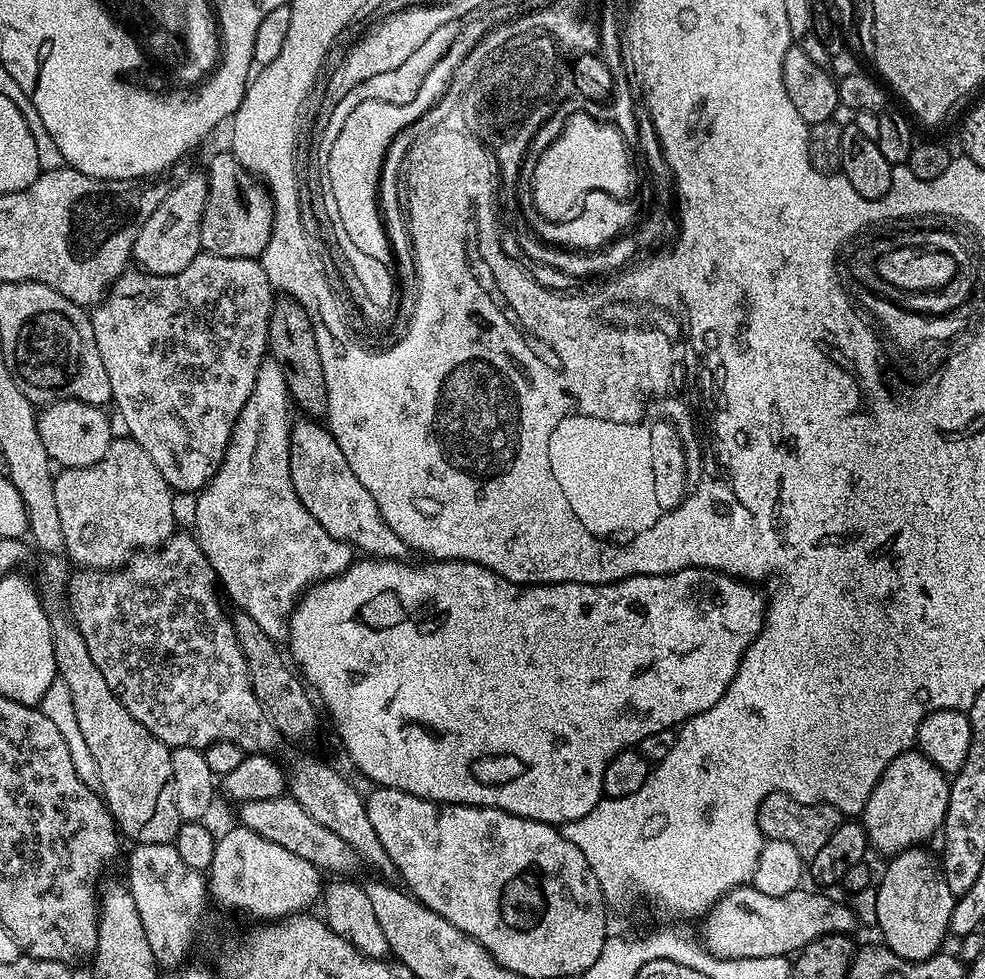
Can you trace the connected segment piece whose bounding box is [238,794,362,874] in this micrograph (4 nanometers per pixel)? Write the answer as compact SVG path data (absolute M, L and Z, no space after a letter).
M285 794L278 798L270 798L266 802L246 802L239 805L239 823L249 828L254 834L266 838L270 842L278 842L290 854L298 854L298 858L306 858L314 867L319 868L321 873L336 872L332 874L352 874L356 867L361 867L362 861L356 852L338 834L332 830L326 830L326 826L318 826L302 806L293 800L291 795Z

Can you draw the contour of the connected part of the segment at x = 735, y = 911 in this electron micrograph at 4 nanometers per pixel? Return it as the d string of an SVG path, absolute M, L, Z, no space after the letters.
M751 886L734 888L704 913L702 917L704 925L698 928L698 935L708 952L718 958L770 958L795 954L810 942L823 936L855 933L858 921L848 902L835 900L832 896L823 896L820 892L804 891L797 890L790 894L770 896Z

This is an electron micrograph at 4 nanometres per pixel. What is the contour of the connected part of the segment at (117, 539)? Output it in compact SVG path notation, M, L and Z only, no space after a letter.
M131 438L113 439L110 450L106 450L106 456L94 462L94 466L86 466L85 468L65 468L56 476L54 482L54 502L58 505L58 519L62 522L62 538L64 539L64 552L67 559L73 565L79 566L84 570L115 570L128 563L133 556L137 555L138 550L151 550L159 548L161 544L165 544L177 531L176 528L176 508L172 505L172 496L174 490L166 482L166 478L162 478L162 474L158 474L158 466L154 466L154 462L150 458L150 454L146 454L146 450L142 450L142 446L138 446L138 442Z

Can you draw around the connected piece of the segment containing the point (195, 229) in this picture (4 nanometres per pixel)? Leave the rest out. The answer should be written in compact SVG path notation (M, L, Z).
M189 171L184 179L175 181L166 198L162 198L158 210L146 218L146 226L138 230L138 238L132 247L132 260L140 263L137 265L152 276L169 276L186 270L186 266L190 266L202 251L200 235L207 197L208 177L203 171Z

